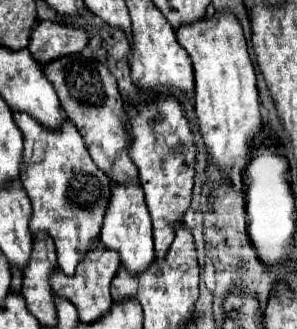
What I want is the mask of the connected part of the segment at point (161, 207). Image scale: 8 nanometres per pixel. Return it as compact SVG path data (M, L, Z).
M165 96L161 102L143 102L137 114L127 116L129 138L131 138L131 158L139 168L139 180L145 190L145 202L153 222L155 256L163 258L173 242L173 224L183 218L193 196L195 178L195 138L189 128L183 106L177 98Z

